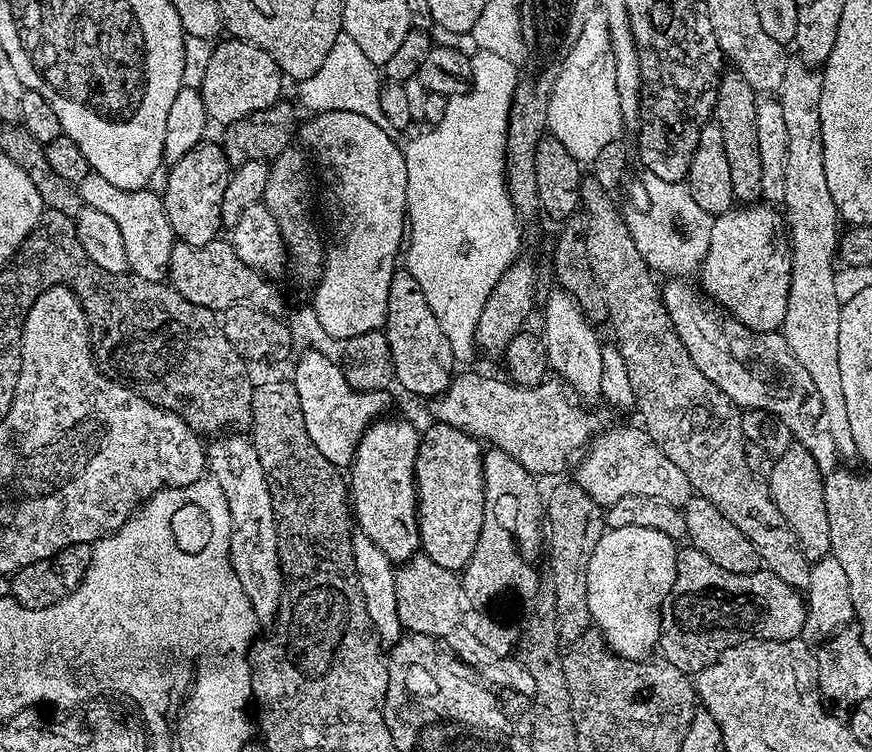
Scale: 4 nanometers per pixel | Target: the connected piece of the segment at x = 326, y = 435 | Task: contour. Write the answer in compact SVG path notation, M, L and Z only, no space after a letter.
M304 352L296 364L296 373L290 376L298 390L298 402L302 402L302 418L306 421L306 434L319 452L338 469L344 470L356 459L356 447L365 430L381 419L388 408L393 393L359 392L346 382L344 369L324 352Z

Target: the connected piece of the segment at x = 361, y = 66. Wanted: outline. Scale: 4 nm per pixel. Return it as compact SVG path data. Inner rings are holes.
M340 33L335 39L334 46L322 62L319 70L304 80L299 81L298 98L299 105L308 109L311 113L333 112L345 110L350 113L362 114L382 129L389 129L385 115L382 113L380 89L382 78L379 67L370 62L358 47L358 42L349 35Z

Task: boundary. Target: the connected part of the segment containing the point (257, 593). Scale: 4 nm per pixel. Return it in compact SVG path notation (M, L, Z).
M221 435L207 445L206 468L218 486L222 486L222 494L226 494L232 523L228 557L234 566L234 574L238 574L246 598L250 598L257 621L261 625L271 625L281 611L280 599L285 599L286 585L284 571L280 568L280 539L274 506L270 502L270 486L266 486L266 474L262 470L262 461L258 459L258 450L254 450L251 439L245 435Z

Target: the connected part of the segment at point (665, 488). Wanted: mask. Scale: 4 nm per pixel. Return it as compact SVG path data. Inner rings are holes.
M643 427L612 428L599 436L600 433L579 457L574 476L575 484L586 490L594 502L607 506L627 496L641 496L658 498L658 502L670 502L670 506L683 509L692 499L694 493L686 474L682 474L682 470L678 470L678 466L674 466L666 454L662 454Z

